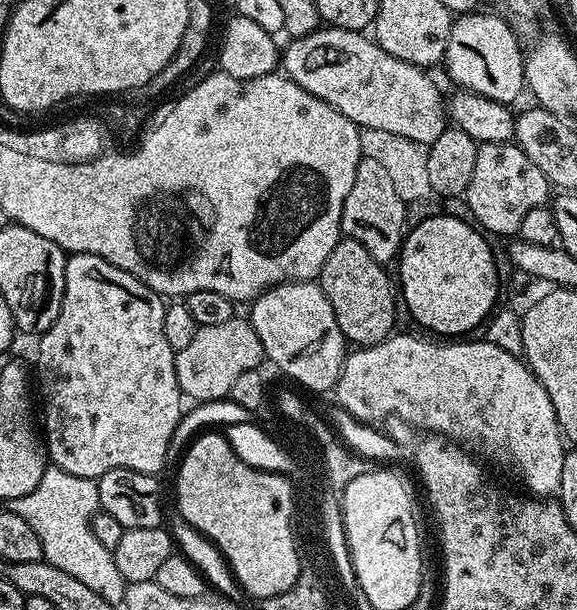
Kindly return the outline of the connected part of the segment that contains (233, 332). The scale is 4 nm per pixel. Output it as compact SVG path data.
M236 317L225 321L225 325L205 325L199 327L197 333L193 333L193 341L185 345L175 353L175 368L177 369L177 385L180 391L188 400L196 404L213 402L216 399L226 399L233 389L233 381L241 377L241 373L249 373L260 366L259 362L264 362L265 356L263 346L253 329L253 325L246 318Z

